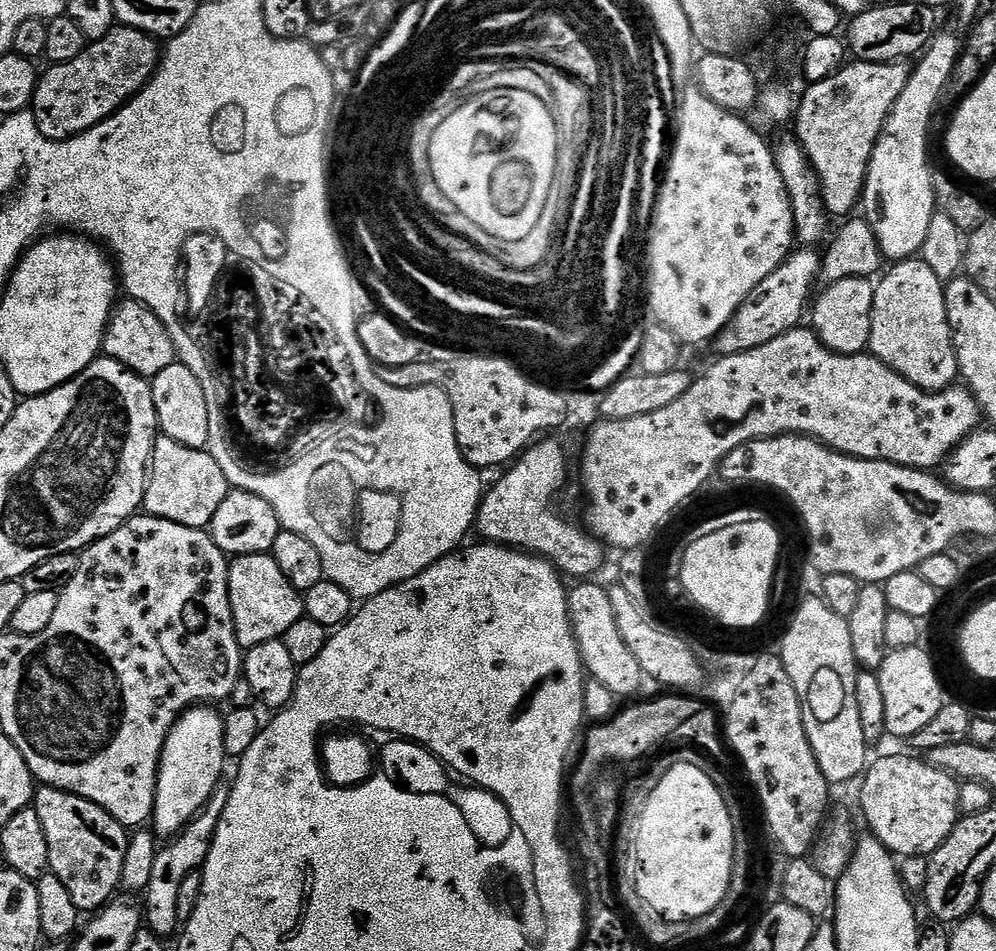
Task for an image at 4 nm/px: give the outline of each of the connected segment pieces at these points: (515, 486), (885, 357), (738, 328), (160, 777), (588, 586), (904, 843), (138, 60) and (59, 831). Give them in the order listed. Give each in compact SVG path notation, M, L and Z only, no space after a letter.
M540 438L535 441L507 469L508 472L496 485L489 487L485 491L481 502L480 511L476 514L475 531L481 532L485 541L502 544L510 548L518 548L532 553L534 556L543 556L551 564L555 564L557 569L565 577L580 576L576 578L592 578L599 573L606 559L606 548L595 536L589 534L583 527L580 528L572 520L567 520L552 503L556 500L556 495L564 488L564 483L568 480L568 452L564 449L564 444L560 440L548 440L552 438Z
M922 258L901 260L889 268L892 269L888 273L885 271L876 284L868 343L871 355L902 374L902 378L914 382L914 386L927 392L943 392L944 389L953 387L958 380L956 348L952 344L952 331L946 314L945 281L940 280L938 274L934 274L934 270L930 270L930 266L926 266Z
M804 246L793 251L792 255L774 270L756 289L742 302L742 306L732 315L729 322L714 341L714 347L720 356L733 356L750 350L758 350L758 346L766 346L766 342L774 342L782 334L805 319L813 299L812 287L817 287L820 279L822 256L819 251Z
M212 706L189 708L166 738L156 775L156 797L150 821L157 837L171 838L181 832L204 809L214 790L221 787L220 775L226 763L224 716L216 711Z
M580 582L568 593L568 616L572 620L572 633L576 635L576 644L580 648L580 658L584 662L587 675L591 679L602 682L618 698L632 696L640 688L640 683L645 683L646 677L642 666L638 666L638 658L630 654L630 646L622 642L622 634L618 630L618 622L614 618L614 606L610 603L608 588L600 582Z
M912 756L873 759L862 776L864 785L860 788L860 804L872 827L871 835L881 840L889 852L900 858L928 858L942 846L942 842L946 842L957 820L961 819L960 784L955 776L935 768L927 759Z
M114 26L110 31L108 31L101 40L93 40L89 43L86 50L82 50L82 54L78 54L78 58L74 58L70 62L65 64L53 64L47 70L48 73L41 75L36 82L36 93L32 99L30 105L30 111L36 115L36 125L38 130L41 132L47 140L68 140L72 136L81 136L86 130L90 130L94 126L98 126L104 120L109 120L111 116L115 114L123 106L123 104L128 103L132 97L137 96L139 92L146 87L147 84L152 80L152 77L156 75L156 69L160 67L160 62L162 59L162 48L159 44L157 37L148 35L147 32L140 32L137 28L130 28L127 26Z
M37 787L34 807L46 833L49 869L62 881L62 886L66 886L78 911L82 914L99 912L121 887L129 829L102 810L102 806L57 788Z

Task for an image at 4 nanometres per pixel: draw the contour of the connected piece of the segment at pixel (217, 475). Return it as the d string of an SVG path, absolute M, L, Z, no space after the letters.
M160 434L152 446L150 479L144 489L143 511L149 516L166 518L182 526L207 529L218 506L228 497L230 485L224 468L214 462L207 450L182 446L174 438Z

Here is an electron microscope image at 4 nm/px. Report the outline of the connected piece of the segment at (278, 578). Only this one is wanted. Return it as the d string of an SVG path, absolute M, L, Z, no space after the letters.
M270 554L235 557L228 566L228 593L236 637L241 649L244 650L262 646L262 642L281 639L286 634L286 630L290 630L290 626L294 626L294 622L298 622L305 615L301 593L296 591L296 588L286 578L286 574L282 574L278 562Z

